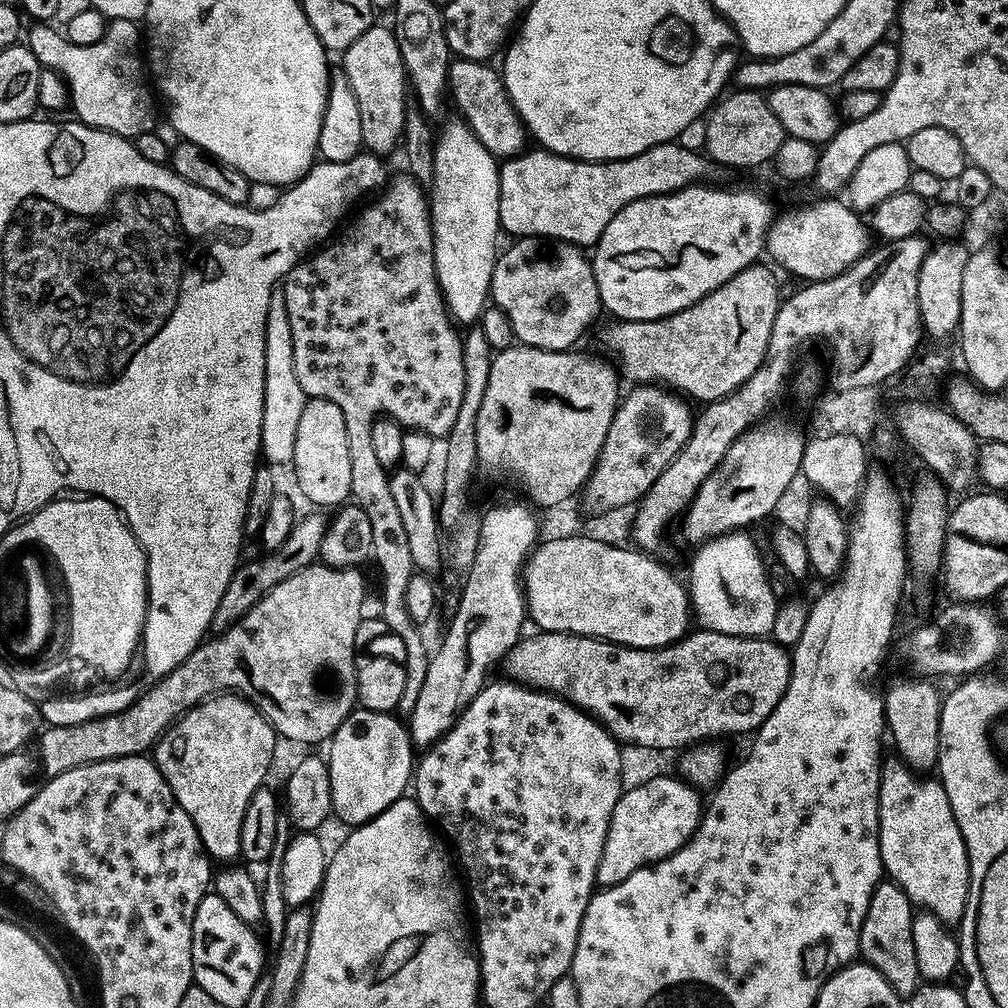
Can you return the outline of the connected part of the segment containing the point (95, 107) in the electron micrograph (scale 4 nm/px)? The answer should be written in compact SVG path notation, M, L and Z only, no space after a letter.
M109 21L103 37L90 46L70 42L67 35L54 30L49 23L36 22L31 26L26 32L26 46L38 58L43 69L63 77L68 86L72 110L75 110L75 117L81 123L131 140L143 133L153 132L160 116L156 114L153 89L144 67L142 30L137 21Z

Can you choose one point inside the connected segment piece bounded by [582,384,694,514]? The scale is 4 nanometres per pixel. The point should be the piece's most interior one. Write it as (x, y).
(650, 426)

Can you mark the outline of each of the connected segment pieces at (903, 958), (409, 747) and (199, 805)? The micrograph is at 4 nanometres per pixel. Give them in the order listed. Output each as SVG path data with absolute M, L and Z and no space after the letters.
M891 882L877 884L868 903L864 921L860 927L859 955L890 982L890 986L902 998L912 996L922 981L914 958L914 938L912 937L912 918L914 905L899 886Z
M357 707L338 726L331 740L327 741L326 759L330 774L330 794L332 811L335 819L340 819L347 826L367 824L382 810L386 810L394 801L401 799L409 791L410 781L414 776L414 745L408 732L408 725L399 715L390 712L375 712L369 708Z
M221 694L191 708L156 741L158 770L168 780L178 806L190 814L204 851L213 861L232 862L240 856L244 815L256 791L267 781L276 740L276 729L250 701Z

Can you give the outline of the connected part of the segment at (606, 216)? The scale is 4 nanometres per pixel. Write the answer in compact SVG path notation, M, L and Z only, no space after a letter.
M659 144L642 154L621 160L575 160L547 150L525 150L519 156L507 157L500 164L500 227L510 237L539 237L546 240L565 240L585 250L591 249L602 238L606 226L630 202L647 196L664 196L679 188L690 188L708 182L711 176L722 172L721 165L696 150L684 149L681 144Z

